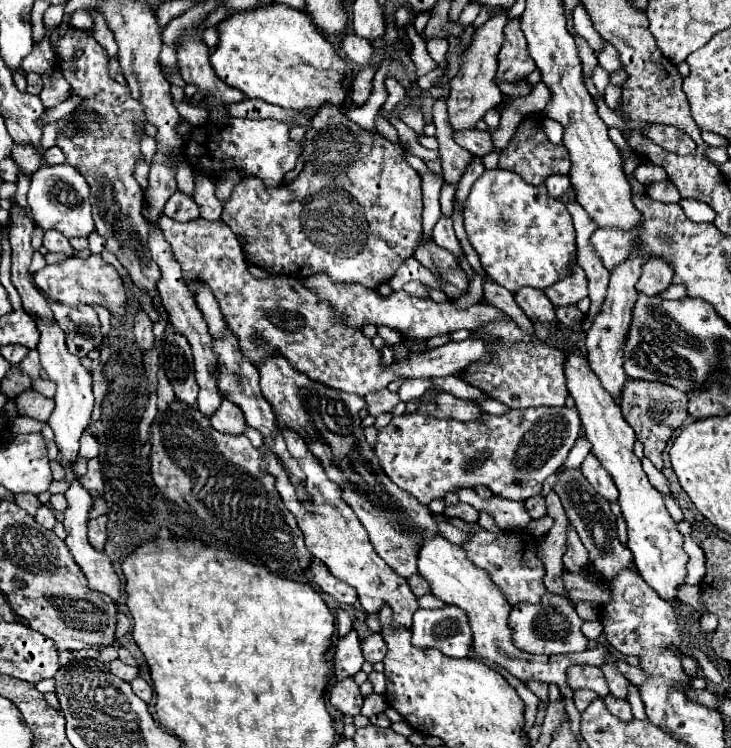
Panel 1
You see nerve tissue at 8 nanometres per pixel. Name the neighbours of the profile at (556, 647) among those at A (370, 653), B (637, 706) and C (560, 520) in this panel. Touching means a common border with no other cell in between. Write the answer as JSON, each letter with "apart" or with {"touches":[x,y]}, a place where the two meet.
{"A":"apart","B":"apart","C":{"touches":[557,594]}}

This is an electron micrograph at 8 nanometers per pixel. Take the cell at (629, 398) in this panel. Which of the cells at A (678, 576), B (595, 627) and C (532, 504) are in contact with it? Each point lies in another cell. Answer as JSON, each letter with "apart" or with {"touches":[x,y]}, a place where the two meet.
{"A":{"touches":[626,420]},"B":"apart","C":"apart"}

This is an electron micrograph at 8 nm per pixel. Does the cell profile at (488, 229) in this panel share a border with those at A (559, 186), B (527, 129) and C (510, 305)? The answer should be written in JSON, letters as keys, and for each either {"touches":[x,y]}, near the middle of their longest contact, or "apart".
{"A":{"touches":[548,193]},"B":{"touches":[520,177]},"C":{"touches":[499,284]}}

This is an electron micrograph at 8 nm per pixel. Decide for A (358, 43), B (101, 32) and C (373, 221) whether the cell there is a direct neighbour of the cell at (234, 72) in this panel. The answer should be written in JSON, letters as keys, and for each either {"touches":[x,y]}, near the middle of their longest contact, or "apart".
{"A":{"touches":[352,63]},"B":"apart","C":{"touches":[326,104]}}

